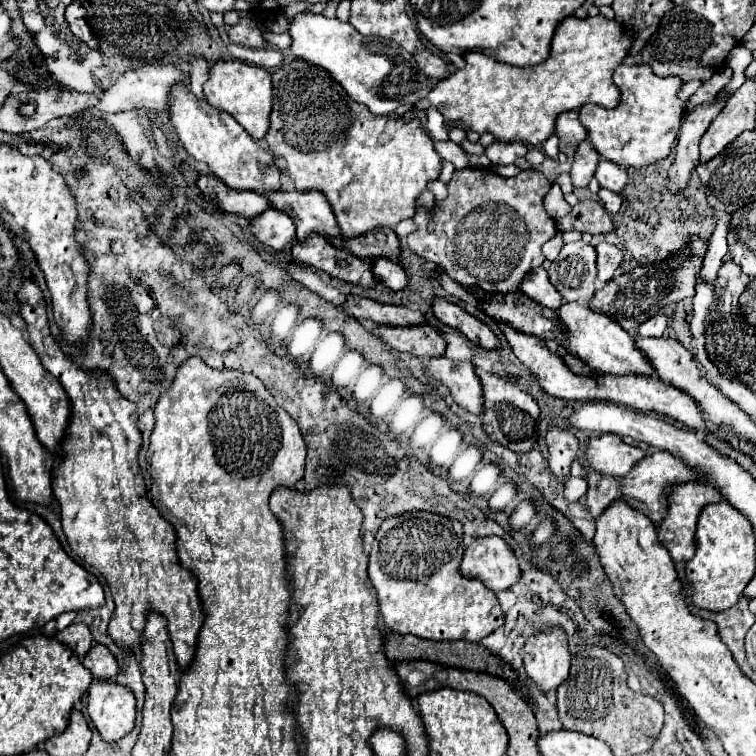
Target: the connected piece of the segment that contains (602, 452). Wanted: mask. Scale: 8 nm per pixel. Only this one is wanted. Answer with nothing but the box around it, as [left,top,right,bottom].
[586,435,644,477]

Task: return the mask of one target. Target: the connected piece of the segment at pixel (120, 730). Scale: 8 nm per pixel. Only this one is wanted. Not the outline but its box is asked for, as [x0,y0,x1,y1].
[88,679,136,741]

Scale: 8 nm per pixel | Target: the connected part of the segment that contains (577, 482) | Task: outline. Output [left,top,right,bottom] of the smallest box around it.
[564,477,586,501]

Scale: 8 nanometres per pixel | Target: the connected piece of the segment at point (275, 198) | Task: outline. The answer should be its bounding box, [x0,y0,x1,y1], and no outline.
[266,191,340,241]

